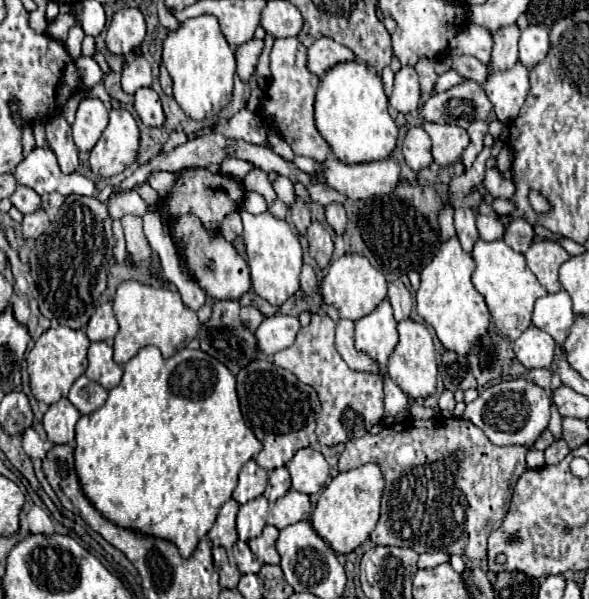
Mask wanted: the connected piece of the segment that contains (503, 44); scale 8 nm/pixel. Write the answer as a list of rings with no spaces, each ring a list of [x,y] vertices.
[[[516,23],[498,29],[494,33],[494,51],[492,51],[492,69],[510,69],[518,61],[518,39],[520,39],[520,27]]]

